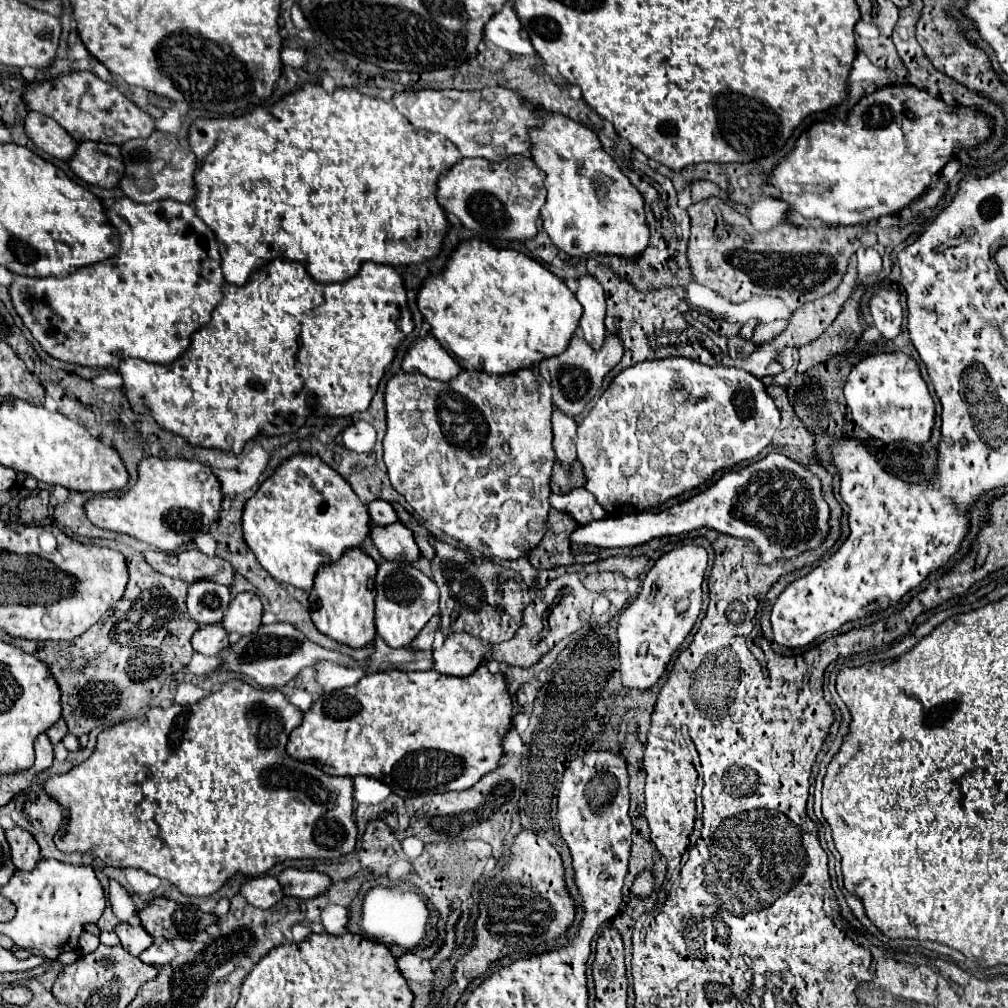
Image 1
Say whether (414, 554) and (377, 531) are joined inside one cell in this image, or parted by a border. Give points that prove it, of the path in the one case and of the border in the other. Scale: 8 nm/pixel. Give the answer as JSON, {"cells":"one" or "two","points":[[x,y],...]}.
{"cells":"one","points":[[403,539]]}

